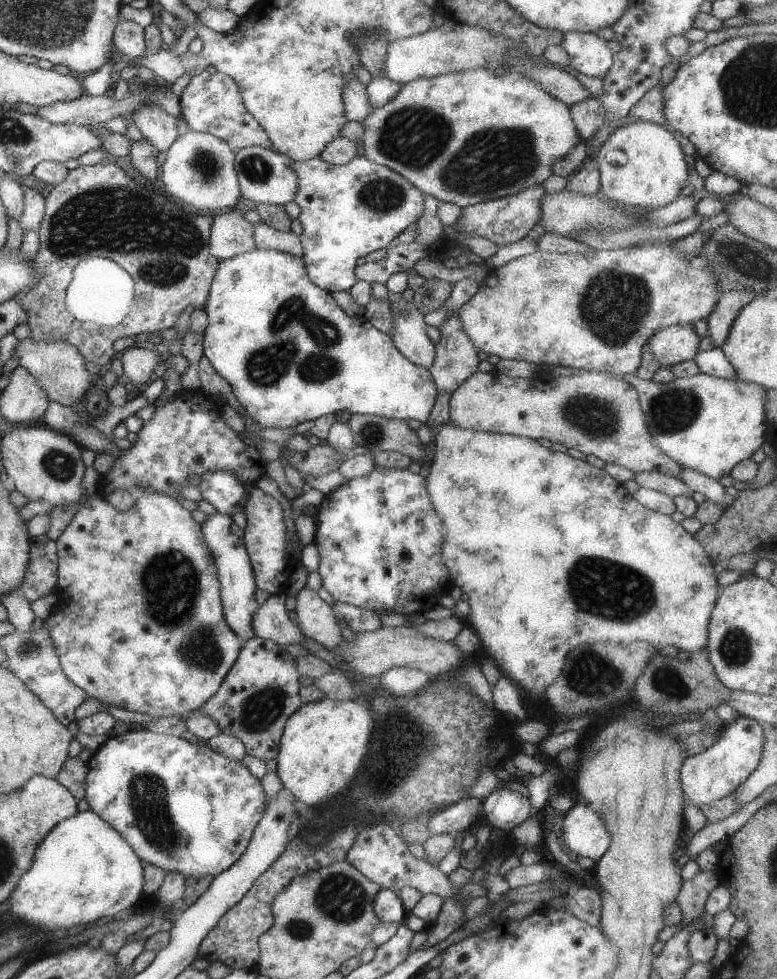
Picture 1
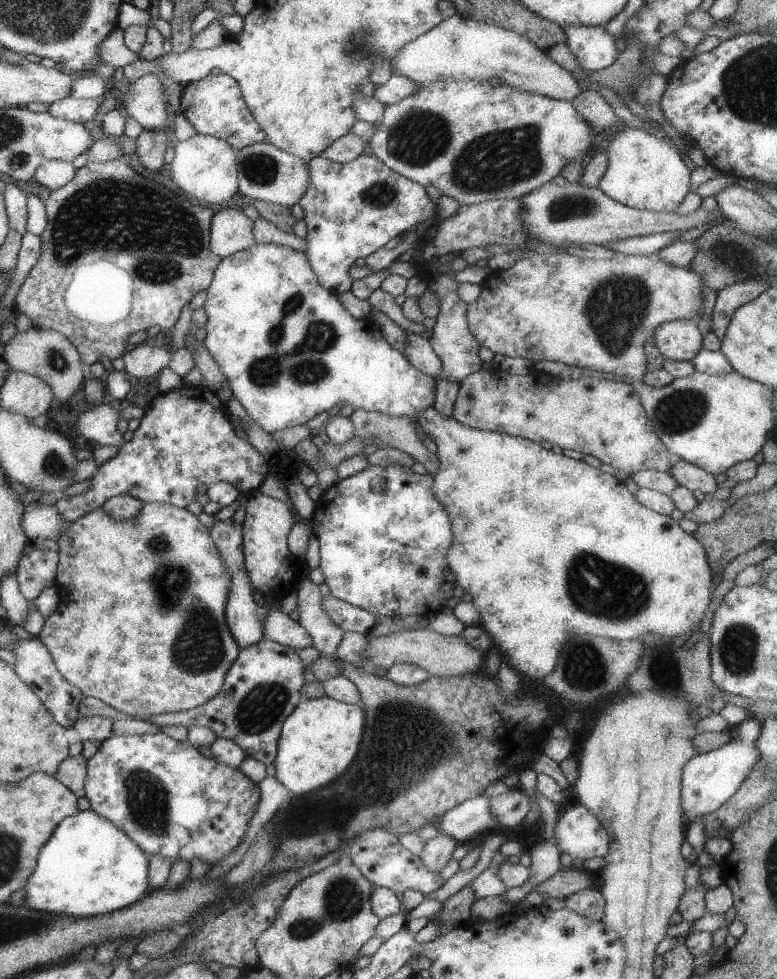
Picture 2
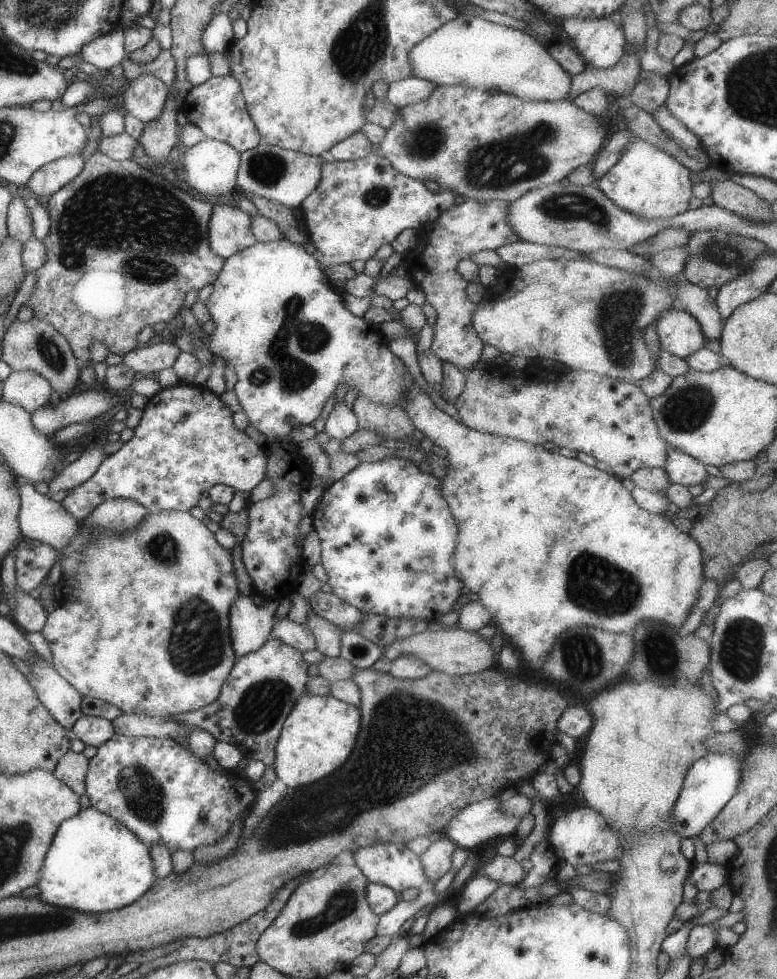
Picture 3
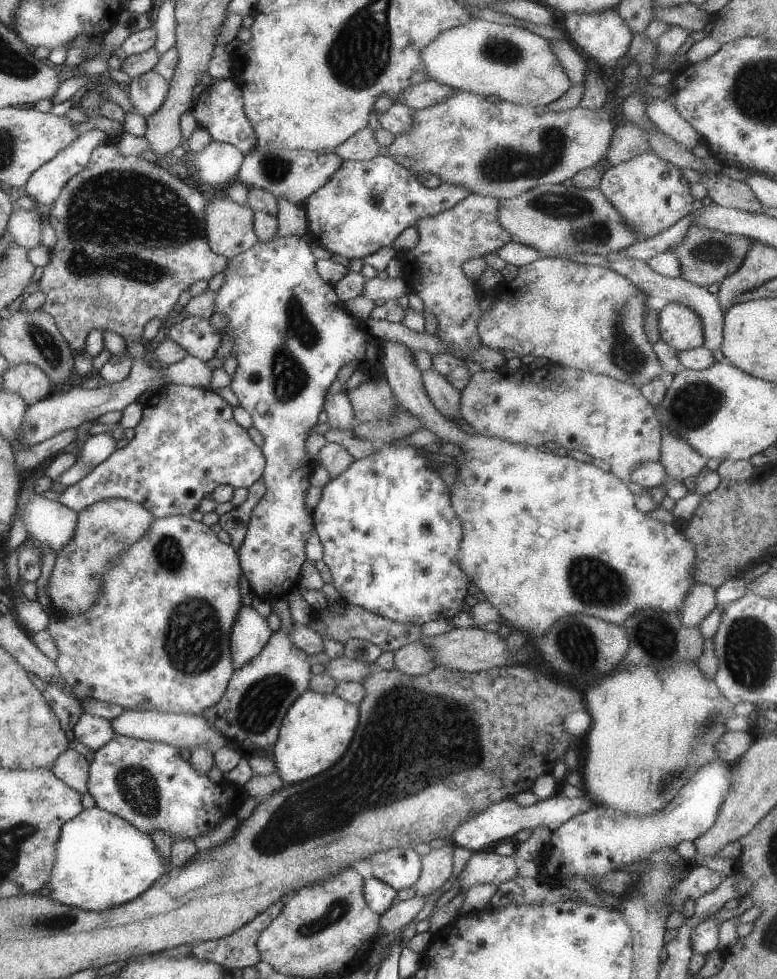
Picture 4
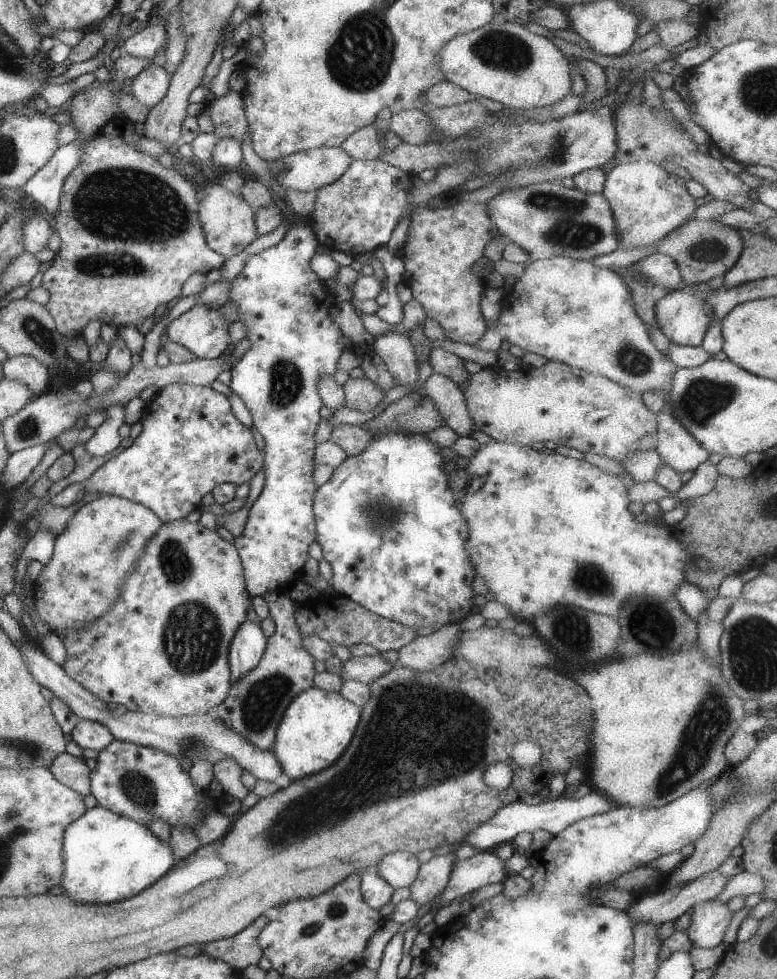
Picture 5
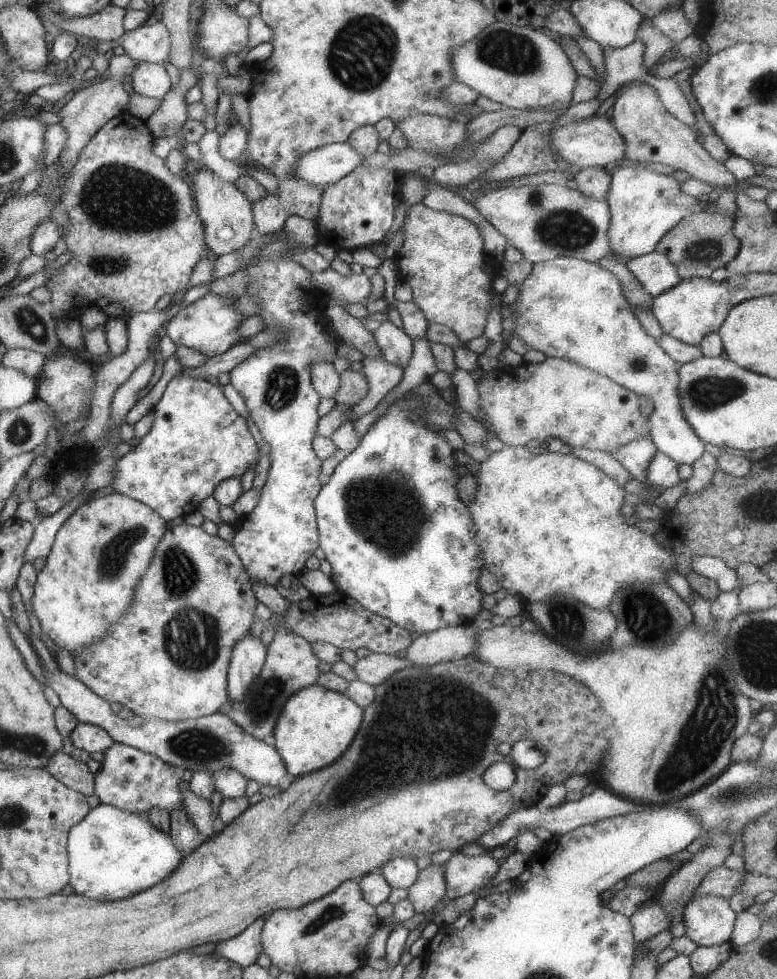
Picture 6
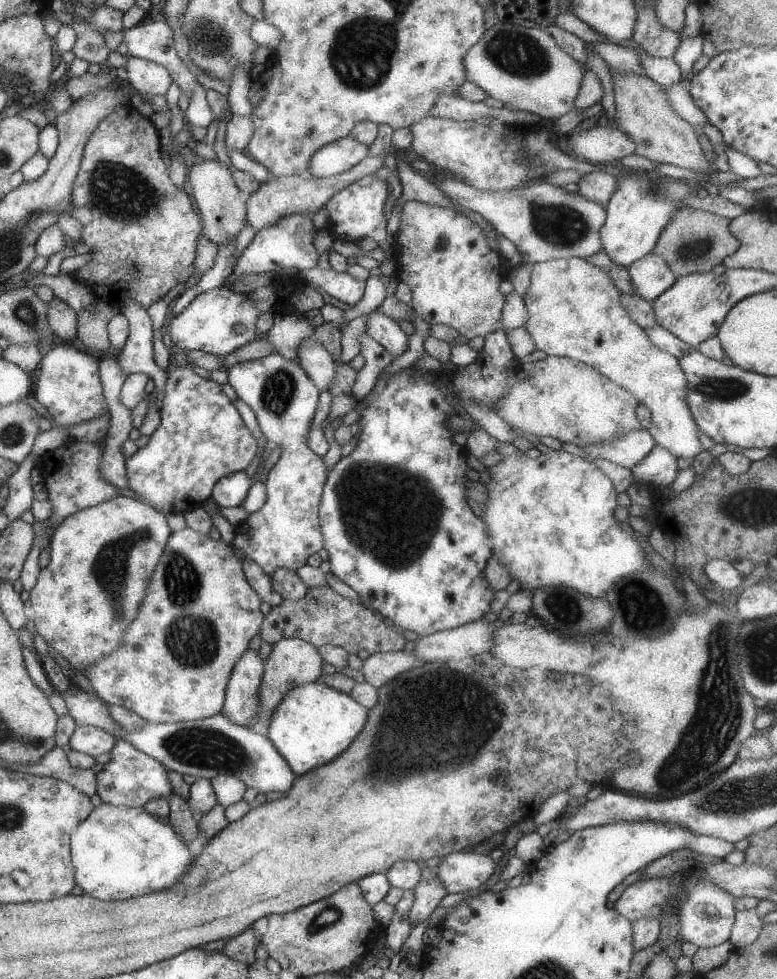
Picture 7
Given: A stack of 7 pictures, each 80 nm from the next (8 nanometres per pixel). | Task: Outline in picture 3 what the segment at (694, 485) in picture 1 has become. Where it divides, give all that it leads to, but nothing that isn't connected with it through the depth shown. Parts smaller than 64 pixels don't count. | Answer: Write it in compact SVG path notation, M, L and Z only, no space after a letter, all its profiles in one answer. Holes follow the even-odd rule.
M668 448L667 457L665 458L665 470L669 476L670 483L681 484L681 486L706 485L707 472L701 462L687 456L681 450Z

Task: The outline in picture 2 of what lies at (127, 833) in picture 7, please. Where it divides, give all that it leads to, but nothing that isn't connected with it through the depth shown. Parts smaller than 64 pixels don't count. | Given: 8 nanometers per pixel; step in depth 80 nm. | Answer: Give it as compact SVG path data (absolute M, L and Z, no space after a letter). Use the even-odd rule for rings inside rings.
M90 809L81 810L66 817L39 848L33 873L23 884L23 904L33 912L55 912L67 916L99 916L115 912L136 902L148 889L148 854L141 852L133 840L129 840L109 820L101 818Z

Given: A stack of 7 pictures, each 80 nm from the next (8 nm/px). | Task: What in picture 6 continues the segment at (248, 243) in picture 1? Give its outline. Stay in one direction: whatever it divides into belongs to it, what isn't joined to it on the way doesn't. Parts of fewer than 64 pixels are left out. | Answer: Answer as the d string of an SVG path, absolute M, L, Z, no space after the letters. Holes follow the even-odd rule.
M202 166L192 176L194 206L197 216L202 222L203 240L206 247L217 257L241 248L254 234L251 203L247 197L212 170Z

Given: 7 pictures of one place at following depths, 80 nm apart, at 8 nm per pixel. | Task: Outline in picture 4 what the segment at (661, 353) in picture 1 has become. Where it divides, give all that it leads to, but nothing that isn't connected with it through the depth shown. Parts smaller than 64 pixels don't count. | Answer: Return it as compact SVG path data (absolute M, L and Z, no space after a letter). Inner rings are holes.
M669 301L658 312L660 340L676 352L701 347L703 342L700 316L679 301Z

